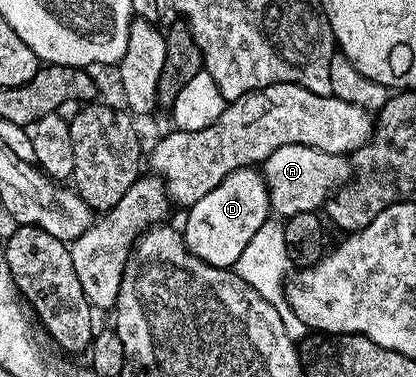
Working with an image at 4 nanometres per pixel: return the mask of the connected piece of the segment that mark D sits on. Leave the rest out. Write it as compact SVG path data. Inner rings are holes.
M254 168L232 172L224 176L224 180L208 192L208 196L200 196L187 214L190 215L186 218L184 229L186 247L209 266L233 268L236 260L240 260L240 252L248 248L248 240L252 240L252 236L256 236L257 230L271 217L266 181Z

